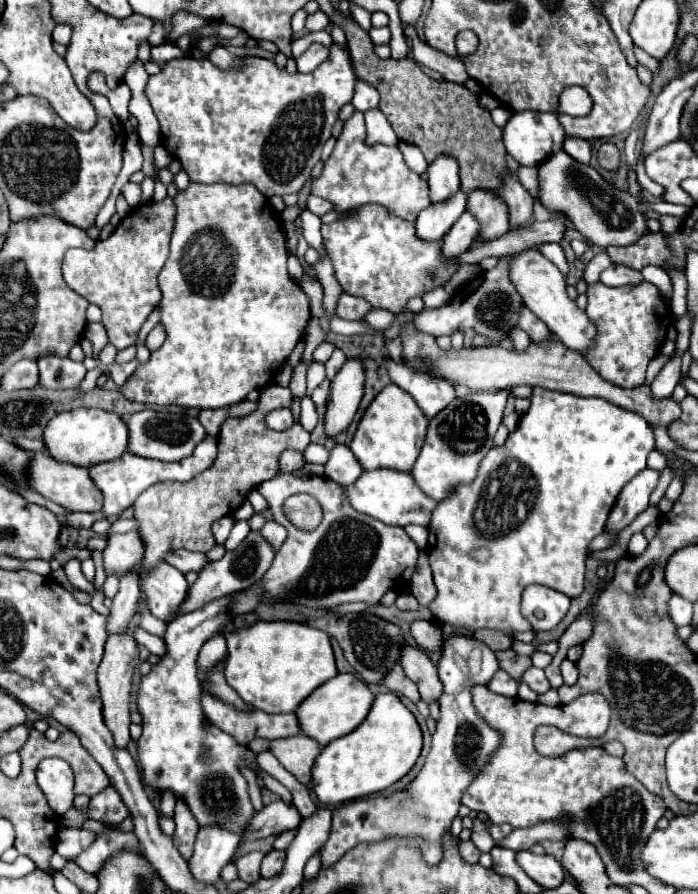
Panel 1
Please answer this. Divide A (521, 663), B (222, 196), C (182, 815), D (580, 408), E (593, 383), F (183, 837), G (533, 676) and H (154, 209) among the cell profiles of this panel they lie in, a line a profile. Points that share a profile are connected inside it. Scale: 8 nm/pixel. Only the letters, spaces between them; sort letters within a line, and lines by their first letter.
A
B
C F
D
E
G
H

